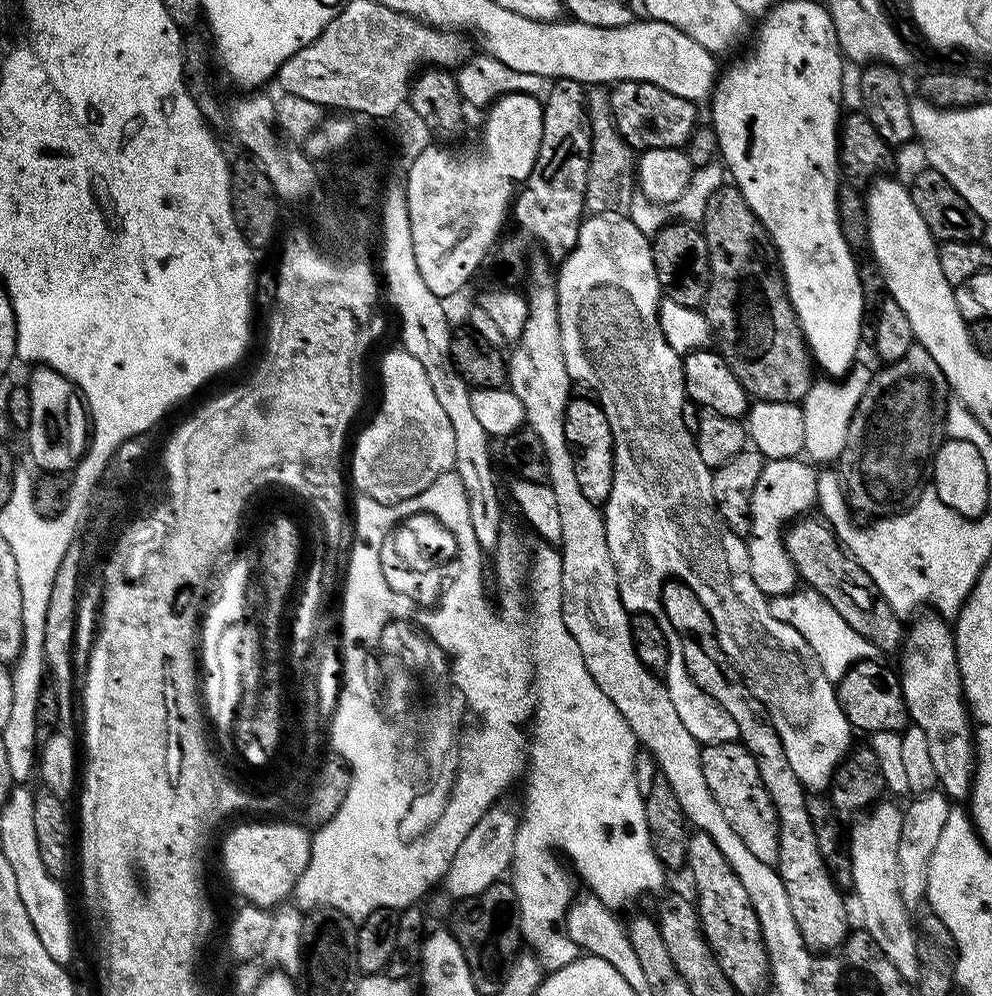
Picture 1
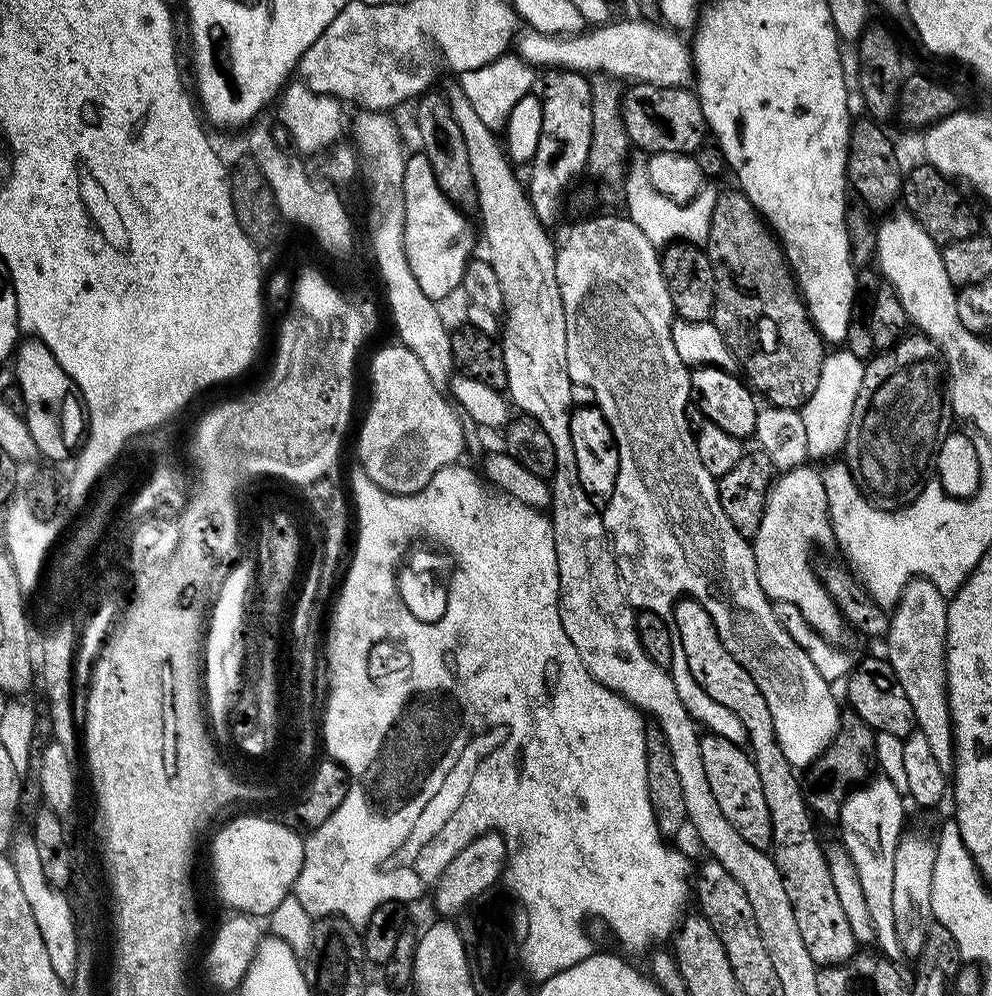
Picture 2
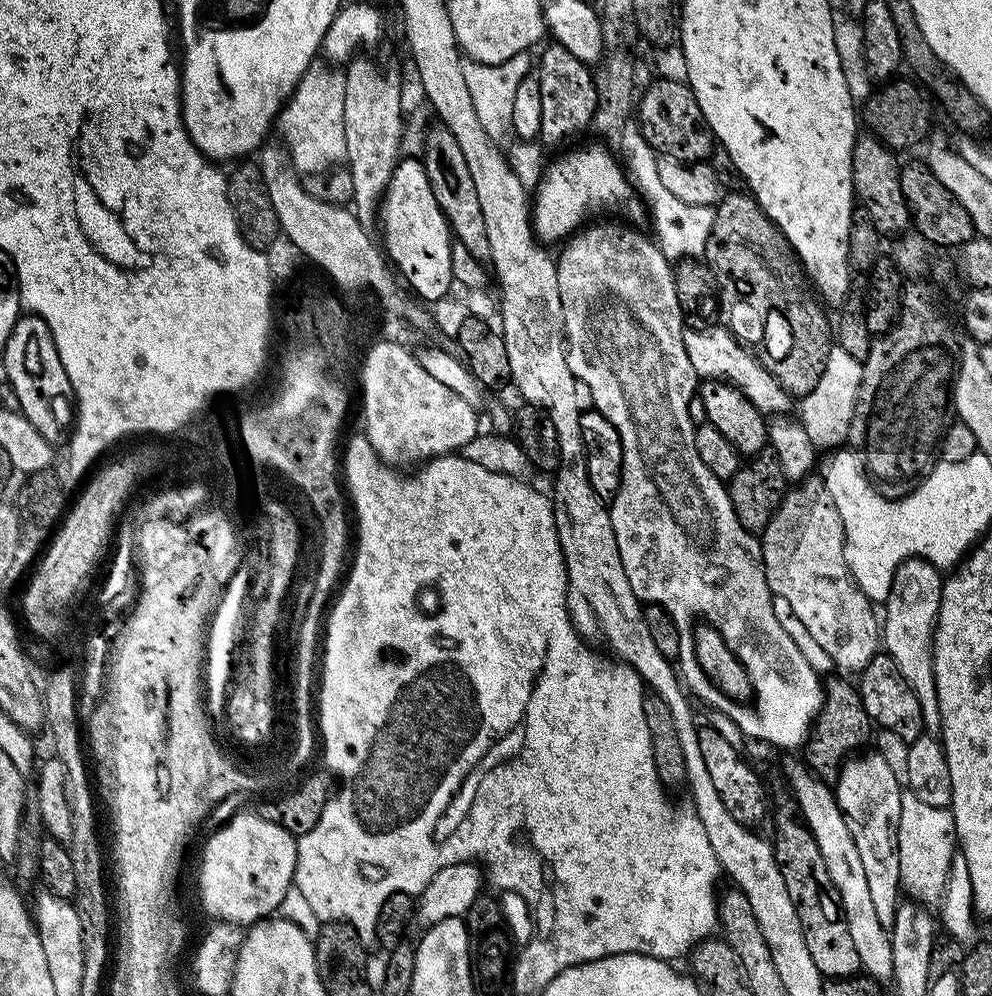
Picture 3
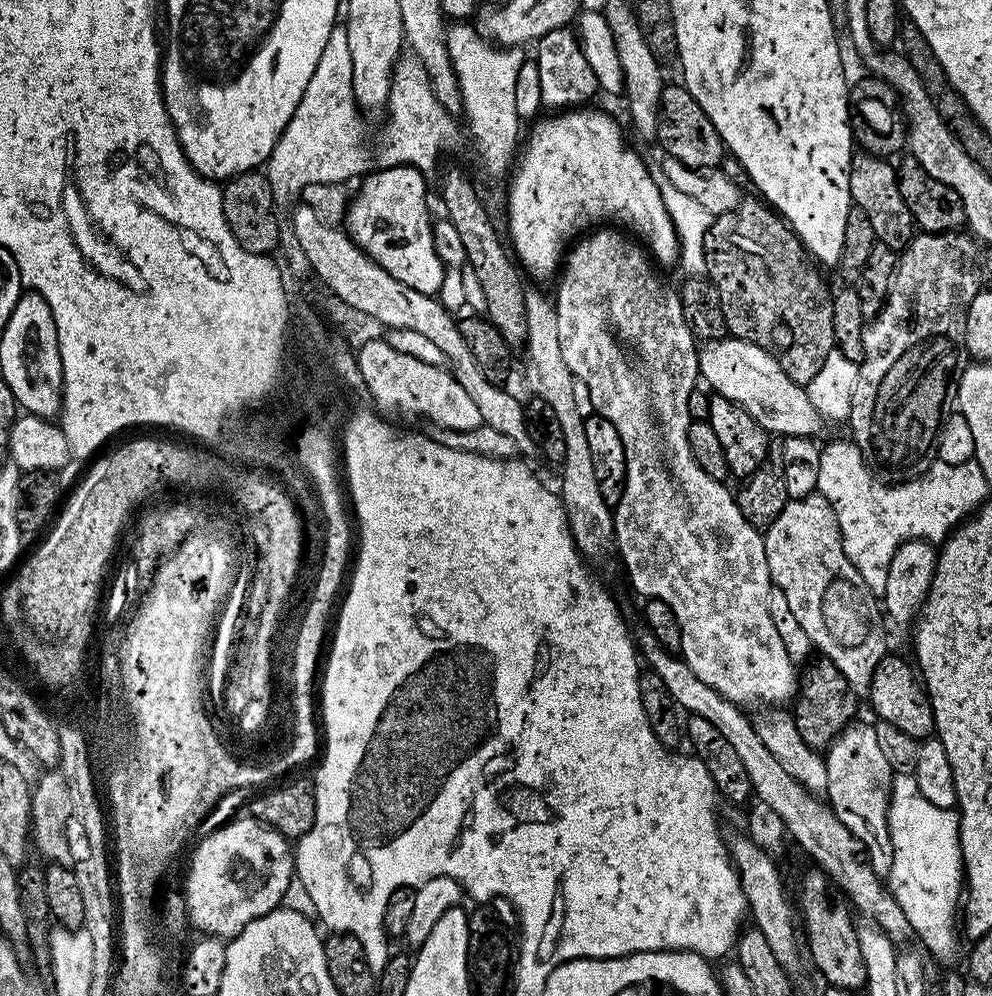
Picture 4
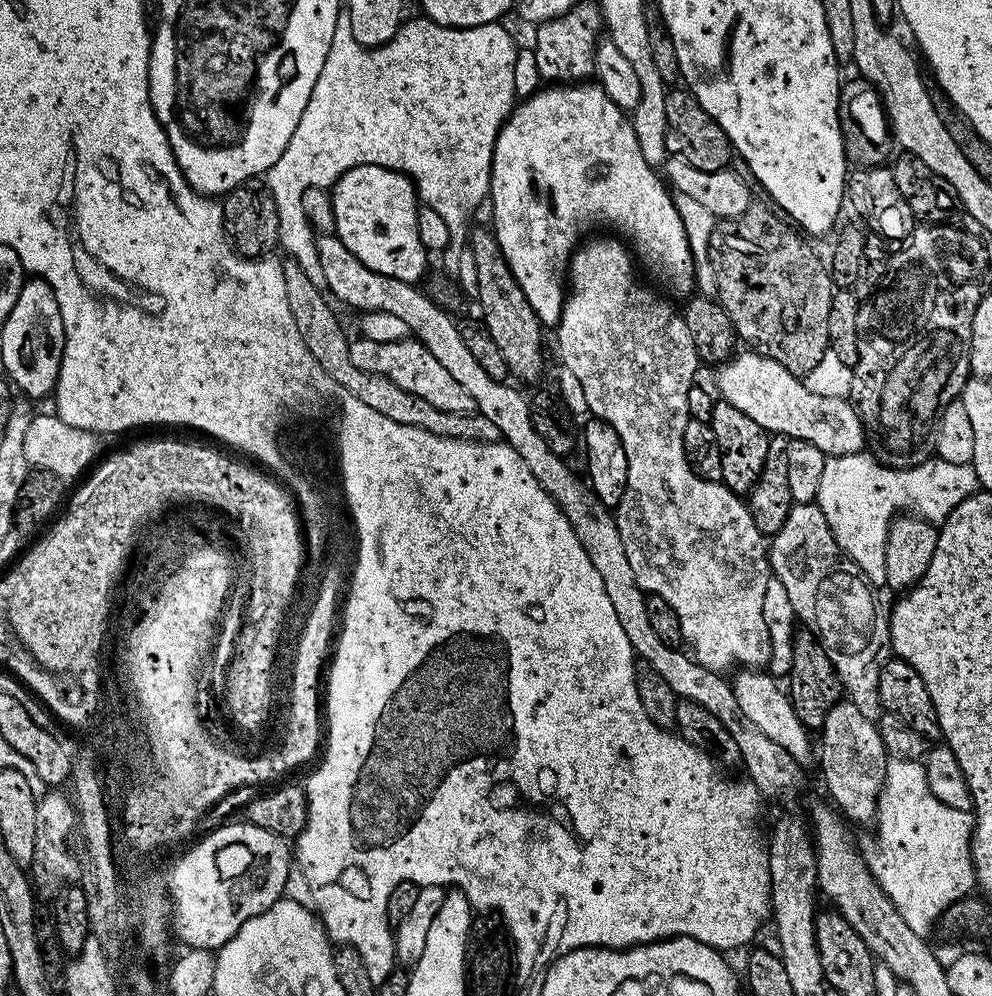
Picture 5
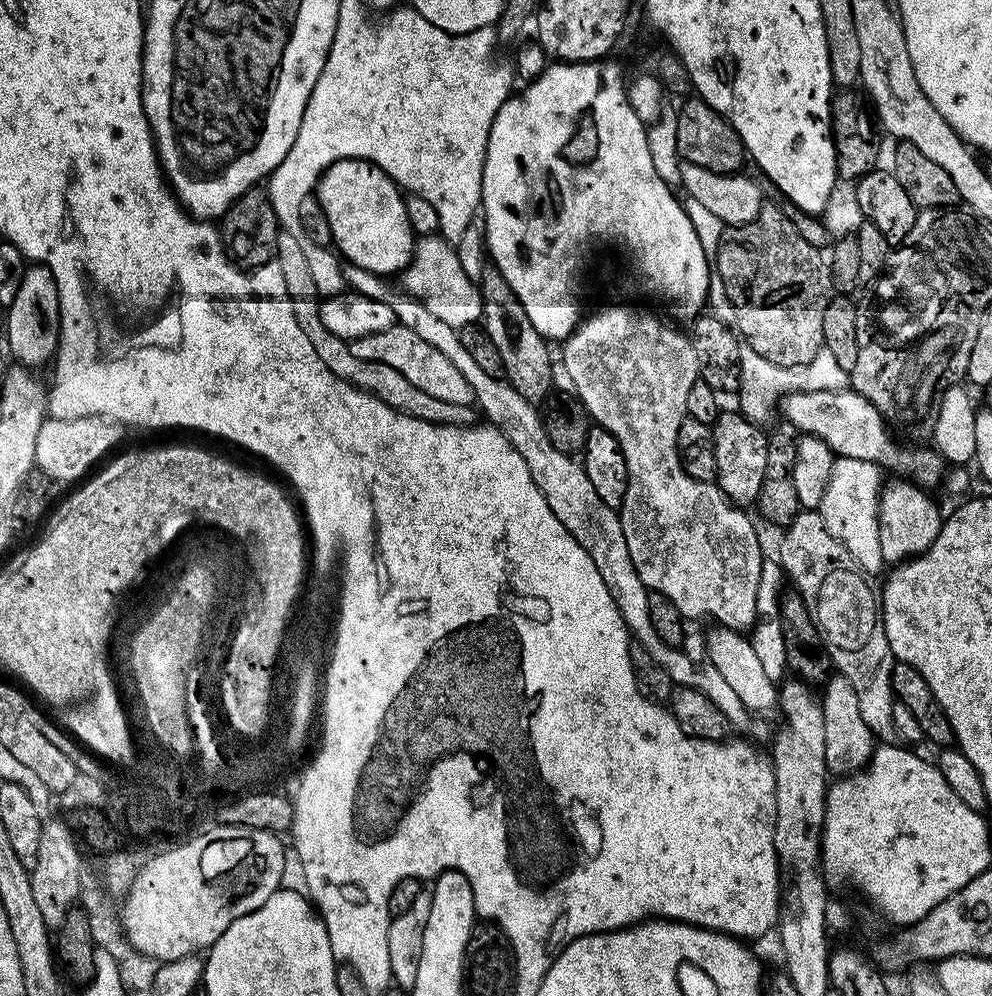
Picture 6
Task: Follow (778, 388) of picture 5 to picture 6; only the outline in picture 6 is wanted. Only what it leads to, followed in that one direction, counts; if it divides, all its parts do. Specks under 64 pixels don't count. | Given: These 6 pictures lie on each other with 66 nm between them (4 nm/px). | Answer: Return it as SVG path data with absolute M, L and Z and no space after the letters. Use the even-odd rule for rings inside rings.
M851 387L834 390L824 389L818 390L817 392L806 392L803 390L790 392L783 397L782 408L783 404L783 419L787 421L787 423L793 424L793 426L796 427L797 433L822 438L822 442L826 442L826 446L830 446L830 450L837 457L845 456L846 458L858 458L866 462L874 462L879 465L881 469L885 471L890 470L892 474L904 478L911 478L915 483L928 490L932 490L932 487L943 483L946 474L946 462L943 456L930 446L914 446L916 448L912 449L908 446L896 444L888 428L880 431L880 425L885 421L880 418L874 418L872 404Z

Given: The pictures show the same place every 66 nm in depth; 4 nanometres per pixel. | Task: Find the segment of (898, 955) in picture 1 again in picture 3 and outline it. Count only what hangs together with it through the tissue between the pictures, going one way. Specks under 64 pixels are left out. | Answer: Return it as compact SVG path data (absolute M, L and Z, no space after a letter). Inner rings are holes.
M864 750L844 761L834 781L834 791L846 830L850 830L854 846L858 846L858 854L862 857L862 867L866 869L866 882L870 885L870 898L874 901L878 922L882 922L884 928L891 929L896 906L902 896L900 845L896 842L896 832L900 829L902 786L880 752Z

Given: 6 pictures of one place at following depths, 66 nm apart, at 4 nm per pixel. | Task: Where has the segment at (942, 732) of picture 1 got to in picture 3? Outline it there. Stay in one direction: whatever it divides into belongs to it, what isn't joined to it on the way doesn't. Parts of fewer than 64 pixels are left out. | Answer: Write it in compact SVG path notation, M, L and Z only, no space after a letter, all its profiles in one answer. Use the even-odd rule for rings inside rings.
M912 556L897 566L889 596L882 605L883 651L894 662L894 666L898 666L898 674L906 678L906 686L914 690L914 698L918 698L918 706L922 708L924 727L932 734L940 731L938 690L934 686L932 635L936 629L943 589L941 569L930 561L923 560L921 556Z

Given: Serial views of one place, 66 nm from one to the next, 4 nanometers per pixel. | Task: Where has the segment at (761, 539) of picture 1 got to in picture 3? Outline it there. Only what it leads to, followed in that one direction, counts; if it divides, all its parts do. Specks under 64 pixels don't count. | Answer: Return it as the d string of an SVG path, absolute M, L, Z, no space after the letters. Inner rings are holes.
M813 474L807 480L799 481L795 488L796 492L789 491L785 495L774 518L764 527L762 533L760 549L764 555L768 589L773 596L781 596L786 598L786 602L790 602L790 607L794 609L794 614L798 614L802 626L806 626L806 630L810 630L810 635L818 641L818 646L822 646L822 650L830 654L837 669L845 668L852 672L848 674L859 674L882 648L882 624L878 619L877 609L848 575L842 518L834 506L834 498L830 498L830 490L826 490L824 481L819 475Z

